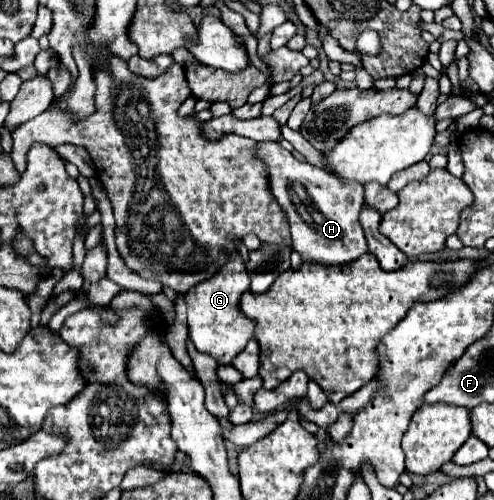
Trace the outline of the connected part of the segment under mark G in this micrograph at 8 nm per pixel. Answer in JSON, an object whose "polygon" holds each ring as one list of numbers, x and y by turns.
{"polygon":[[234,254,232,260,228,260,214,278,198,284,196,288,190,288,184,296,188,304,190,340,198,352,212,356,220,366,232,364,236,354,240,354,246,348,248,340,254,336,254,320,240,312,240,298,248,288,250,278,246,274,246,266,242,258]]}

